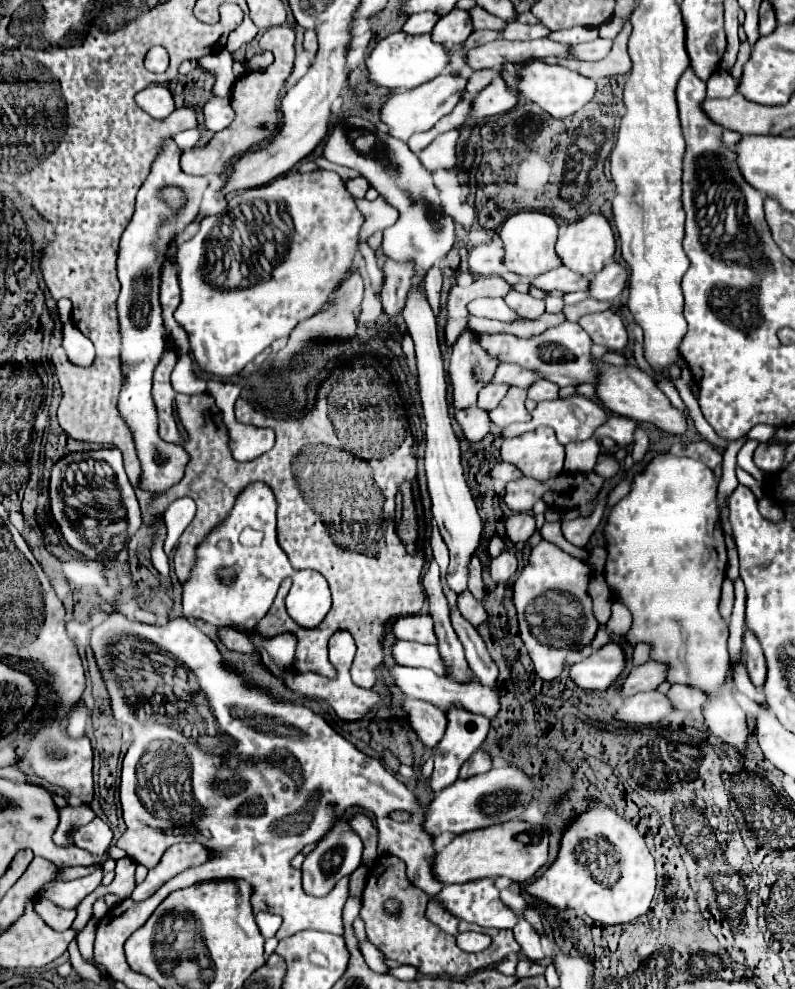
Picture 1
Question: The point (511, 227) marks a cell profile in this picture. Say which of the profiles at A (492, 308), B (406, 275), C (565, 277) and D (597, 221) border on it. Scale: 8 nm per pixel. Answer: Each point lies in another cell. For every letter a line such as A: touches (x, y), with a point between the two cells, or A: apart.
A: apart
B: apart
C: touches (544, 272)
D: touches (554, 246)

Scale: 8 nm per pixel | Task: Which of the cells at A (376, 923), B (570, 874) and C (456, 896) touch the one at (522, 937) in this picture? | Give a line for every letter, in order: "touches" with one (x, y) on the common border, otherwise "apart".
A: touches (517, 941)
B: apart
C: touches (516, 917)

